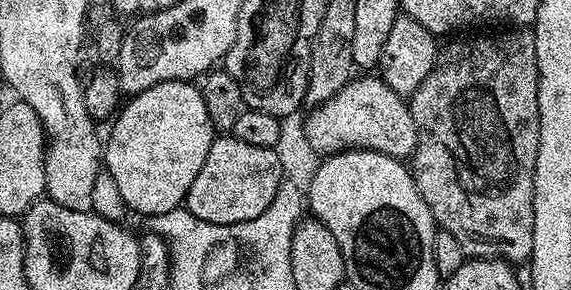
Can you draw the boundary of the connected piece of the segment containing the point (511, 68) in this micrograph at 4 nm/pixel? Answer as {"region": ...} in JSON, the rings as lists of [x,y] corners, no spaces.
{"region":[[[533,30],[499,31],[499,35],[478,35],[447,47],[445,44],[432,73],[409,96],[412,121],[418,130],[412,174],[435,224],[452,234],[467,256],[493,257],[519,265],[529,260],[534,236],[534,170],[540,145],[538,62]]]}

